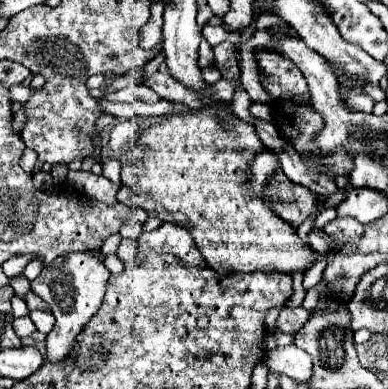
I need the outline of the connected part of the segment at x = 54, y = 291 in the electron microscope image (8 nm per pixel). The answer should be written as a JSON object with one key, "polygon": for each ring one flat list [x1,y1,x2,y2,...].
{"polygon":[[78,251,54,259,36,279,30,281,32,291,48,303,50,311,56,317,52,333,46,335,48,361,64,361,70,355,76,337,82,333,82,329,92,319,92,315,98,311,108,279,110,279,110,271,104,267,102,259,98,261,98,257,92,255,92,251,84,251,84,253]]}

